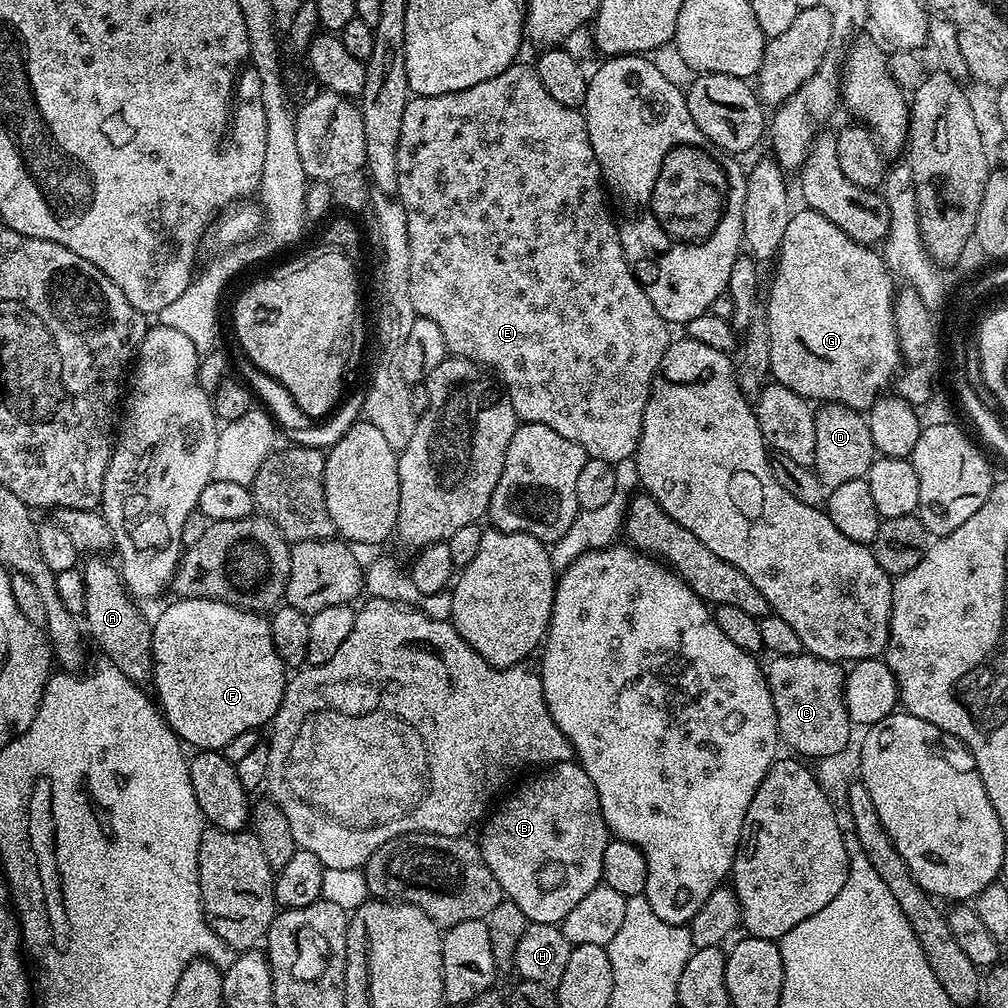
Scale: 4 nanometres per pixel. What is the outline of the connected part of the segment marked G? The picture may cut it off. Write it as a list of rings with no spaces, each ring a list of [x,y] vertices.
[[[793,211],[790,226],[782,234],[782,246],[775,261],[776,277],[772,280],[772,289],[766,292],[770,376],[775,383],[794,390],[794,394],[806,401],[841,404],[863,413],[876,403],[887,389],[884,387],[893,383],[894,373],[902,364],[892,305],[894,276],[875,247],[854,242],[854,238],[838,230],[822,214],[803,211]]]

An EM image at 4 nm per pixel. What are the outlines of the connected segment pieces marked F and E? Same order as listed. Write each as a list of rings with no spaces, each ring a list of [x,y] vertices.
[[[176,598],[171,602],[152,625],[151,683],[156,684],[155,699],[164,719],[189,749],[223,750],[230,738],[263,729],[263,724],[265,727],[276,717],[284,697],[286,666],[274,650],[268,620],[261,613],[247,612],[221,600]]]
[[[517,62],[511,64],[506,70],[502,70],[502,74],[498,74],[494,78],[486,78],[486,82],[478,82],[478,86],[470,86],[466,90],[458,90],[450,94],[438,94],[437,96],[413,95],[409,99],[405,113],[402,114],[402,129],[399,134],[399,146],[396,156],[399,158],[399,186],[396,194],[399,202],[404,205],[406,222],[409,228],[410,299],[414,302],[414,310],[417,316],[430,318],[430,322],[434,322],[440,327],[442,338],[446,338],[446,346],[451,355],[472,360],[475,364],[479,364],[488,370],[496,368],[497,373],[495,372],[495,375],[506,389],[506,395],[511,405],[514,406],[517,417],[523,423],[550,426],[550,430],[562,434],[562,438],[570,438],[570,442],[578,442],[578,446],[582,446],[585,454],[593,460],[604,460],[614,466],[620,460],[633,459],[636,455],[636,447],[640,444],[642,422],[646,414],[648,396],[652,393],[652,379],[656,377],[658,366],[662,362],[670,343],[670,335],[668,336],[670,325],[667,320],[662,318],[662,314],[658,314],[658,310],[654,310],[654,302],[650,302],[650,298],[646,298],[646,290],[637,282],[636,275],[632,273],[632,267],[628,265],[628,259],[622,250],[620,229],[613,213],[610,211],[609,201],[606,199],[606,185],[600,175],[598,158],[594,158],[594,146],[590,146],[583,111],[579,108],[567,108],[562,106],[562,102],[550,98],[546,86],[542,86],[542,78],[538,78],[535,67],[528,65],[527,68],[523,62]]]

